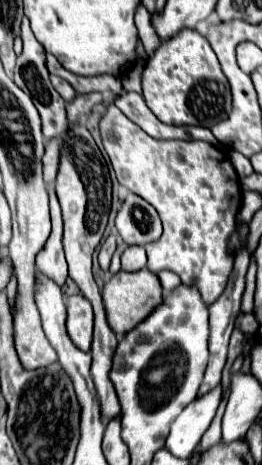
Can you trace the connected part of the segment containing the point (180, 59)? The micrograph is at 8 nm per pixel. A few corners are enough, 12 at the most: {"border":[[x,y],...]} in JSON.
{"border":[[196,30],[144,68],[164,124],[212,128],[232,110],[228,78]]}

